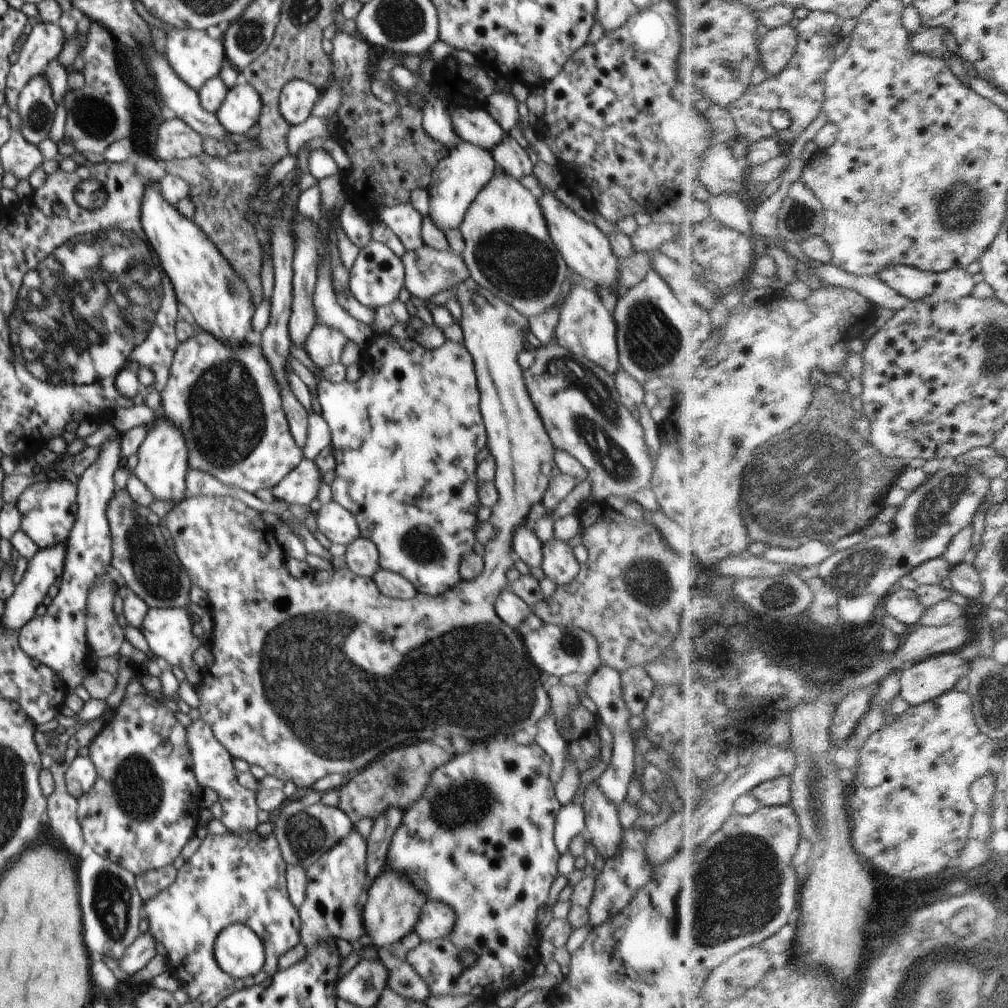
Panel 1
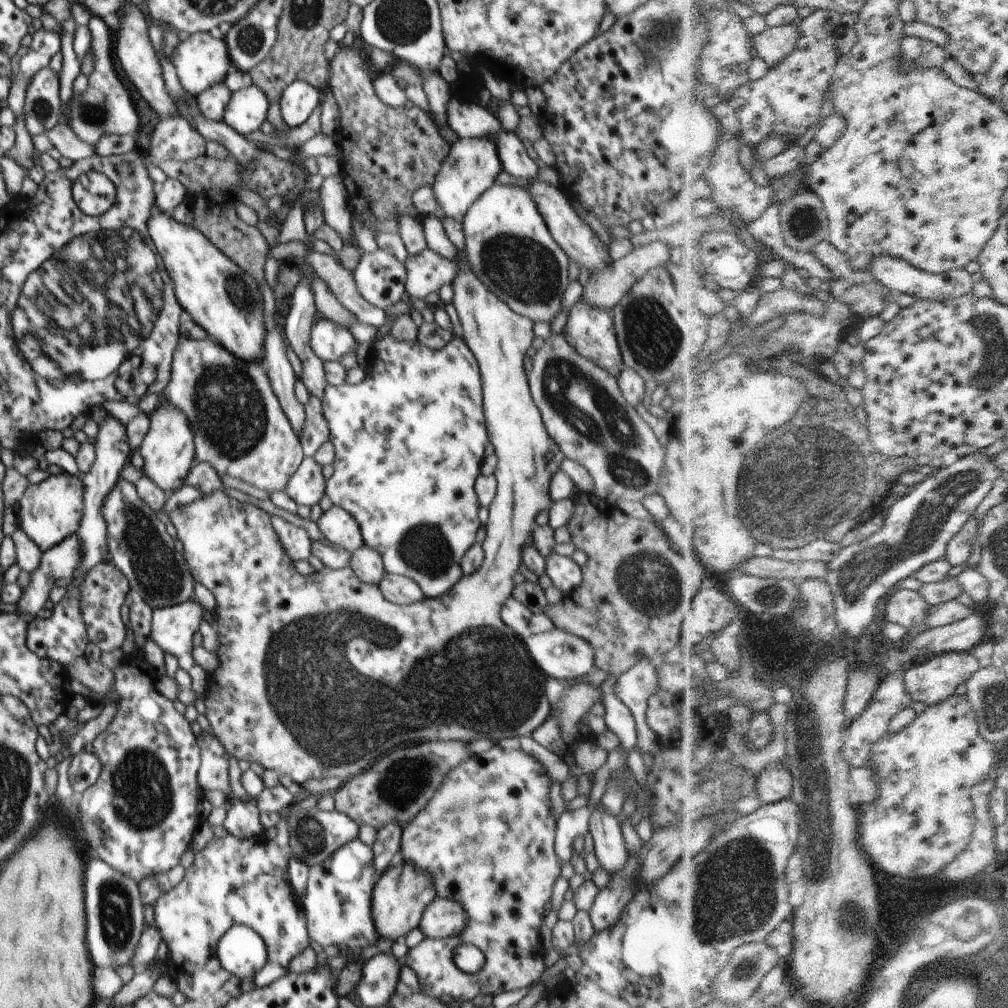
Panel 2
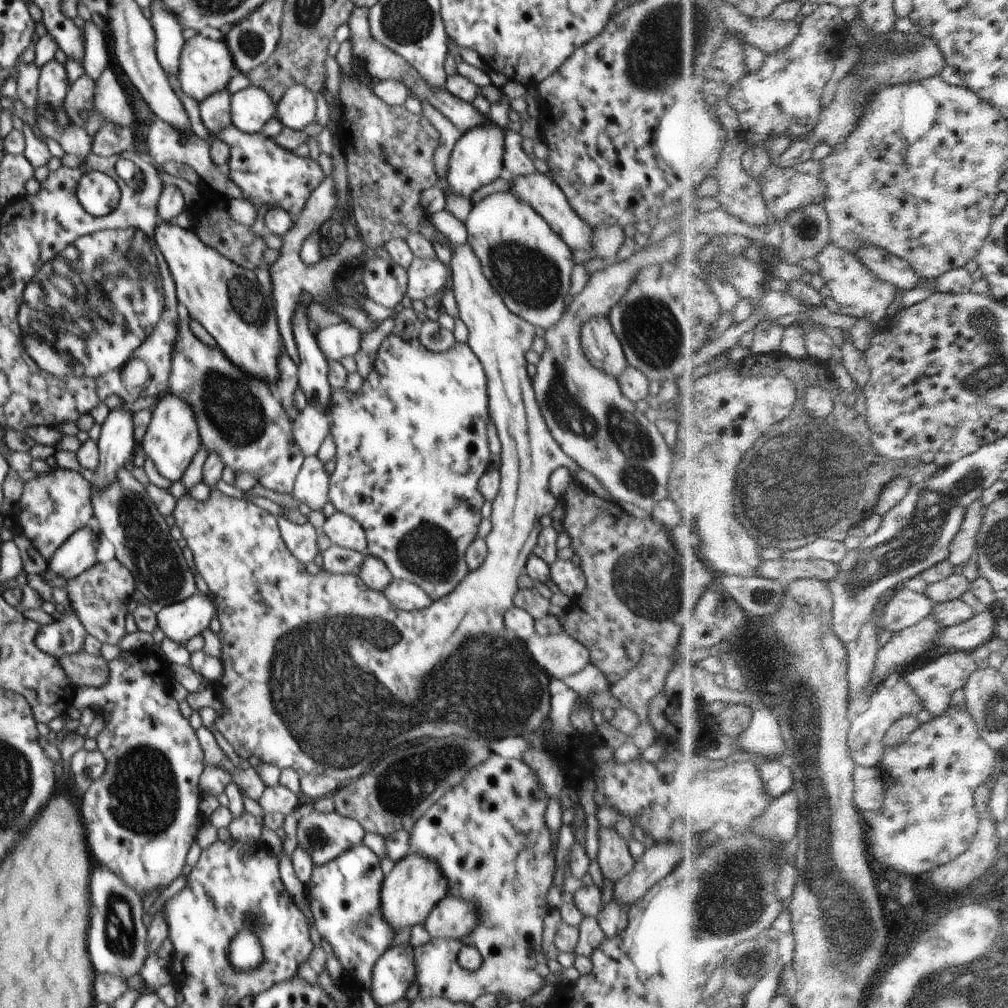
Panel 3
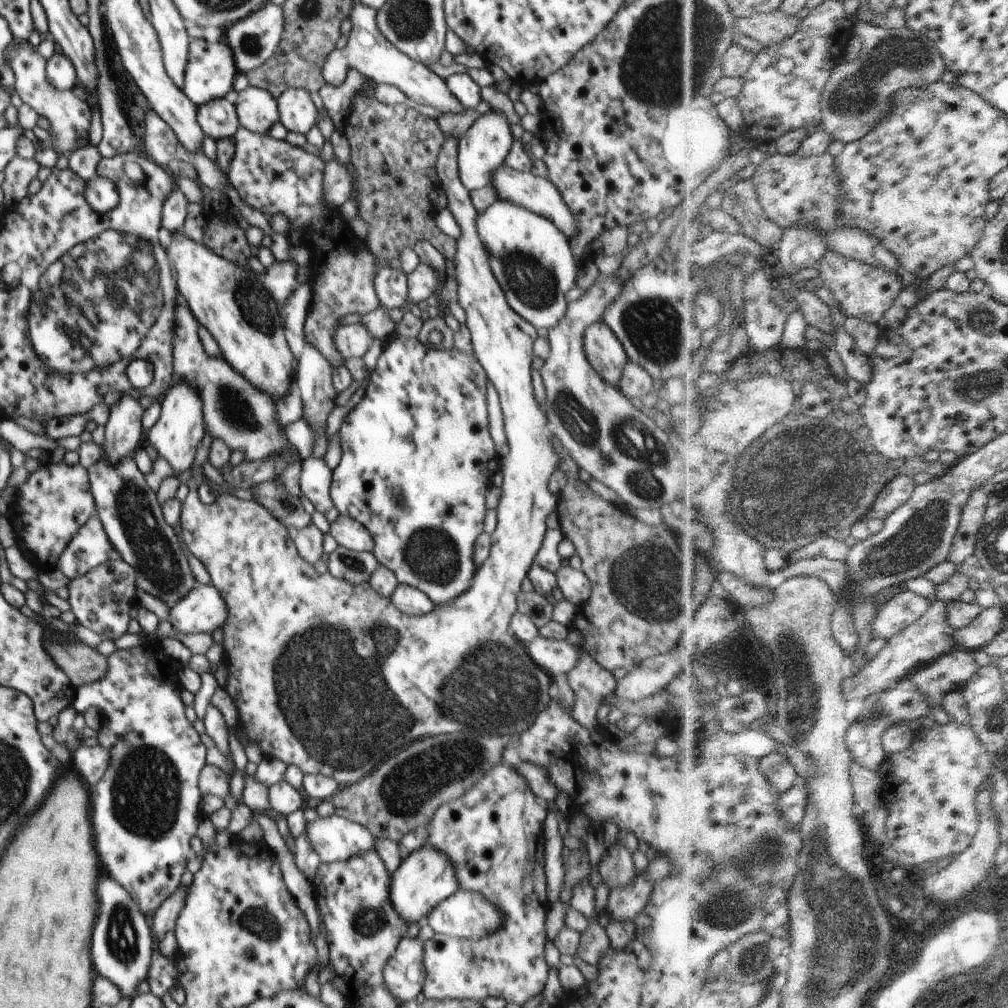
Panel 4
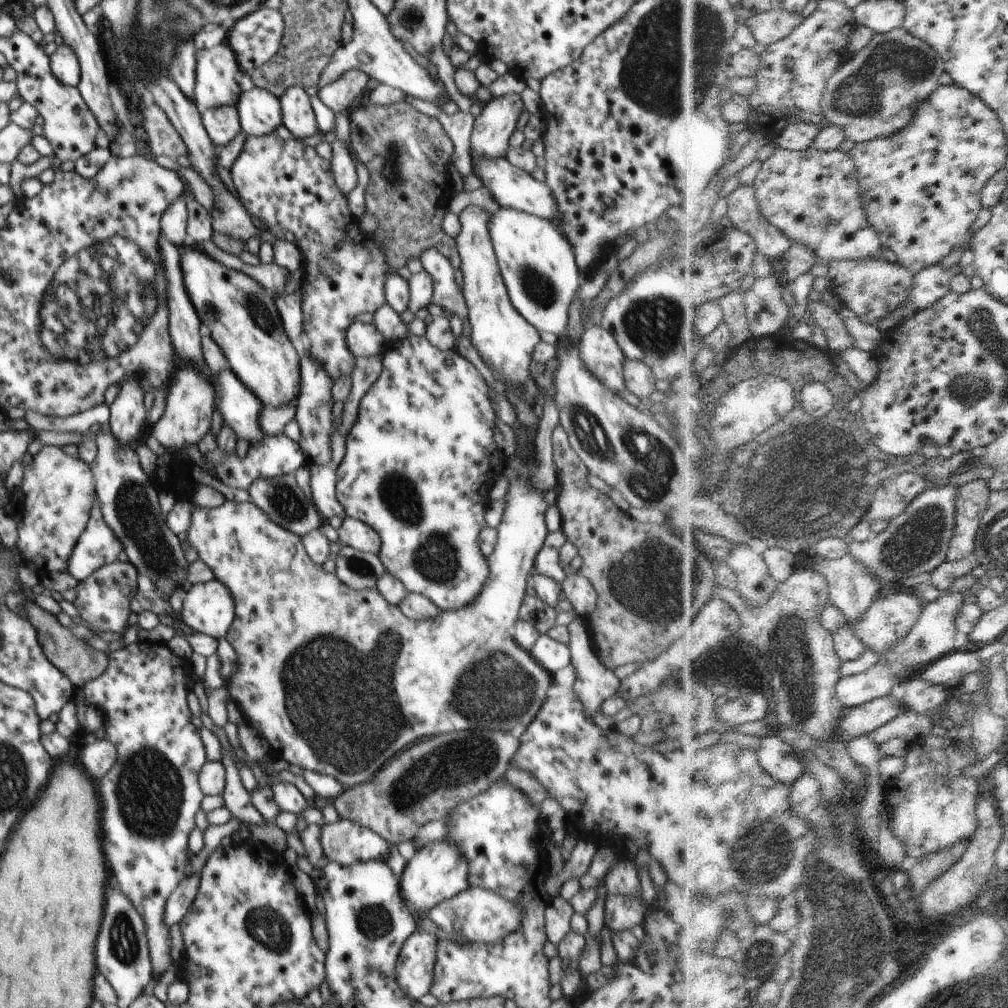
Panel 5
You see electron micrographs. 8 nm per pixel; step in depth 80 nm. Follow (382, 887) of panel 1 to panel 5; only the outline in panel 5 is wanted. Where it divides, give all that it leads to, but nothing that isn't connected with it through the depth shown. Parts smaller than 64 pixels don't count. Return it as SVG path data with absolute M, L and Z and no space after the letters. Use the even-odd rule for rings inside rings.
M442 839L427 842L416 850L400 877L399 887L405 904L419 919L439 902L470 888L468 877L469 864L461 850L454 843Z

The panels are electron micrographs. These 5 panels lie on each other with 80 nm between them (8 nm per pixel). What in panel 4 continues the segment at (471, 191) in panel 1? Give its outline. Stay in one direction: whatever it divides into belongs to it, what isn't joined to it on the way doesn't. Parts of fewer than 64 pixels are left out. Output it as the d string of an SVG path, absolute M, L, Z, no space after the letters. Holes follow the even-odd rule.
M490 108L480 115L468 132L459 140L457 147L457 167L462 184L470 191L476 188L484 188L490 184L491 176L502 163L513 145L513 137L510 132L510 123L502 111Z

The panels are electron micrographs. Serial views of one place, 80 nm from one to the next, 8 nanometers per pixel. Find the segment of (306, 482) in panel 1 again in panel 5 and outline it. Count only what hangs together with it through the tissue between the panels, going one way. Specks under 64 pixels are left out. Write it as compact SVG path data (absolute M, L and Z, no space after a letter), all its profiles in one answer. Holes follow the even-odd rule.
M311 465L311 493L313 503L320 516L332 518L340 516L343 520L348 518L345 508L339 503L336 496L336 485L339 477L332 466Z

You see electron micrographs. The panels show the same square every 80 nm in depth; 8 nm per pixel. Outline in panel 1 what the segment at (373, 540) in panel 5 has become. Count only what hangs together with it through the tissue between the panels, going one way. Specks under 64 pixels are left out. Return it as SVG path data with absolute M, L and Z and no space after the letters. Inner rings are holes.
M334 500L323 504L315 516L317 528L332 543L344 544L348 548L361 536L354 515Z

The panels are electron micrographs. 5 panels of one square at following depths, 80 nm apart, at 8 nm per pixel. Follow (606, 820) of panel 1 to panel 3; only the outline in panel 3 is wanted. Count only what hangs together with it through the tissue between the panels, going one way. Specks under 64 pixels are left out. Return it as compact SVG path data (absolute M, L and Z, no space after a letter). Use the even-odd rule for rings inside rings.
M600 826L600 848L598 852L598 864L604 879L615 883L620 877L626 876L635 860L628 851L627 842L618 834L616 829L607 829Z

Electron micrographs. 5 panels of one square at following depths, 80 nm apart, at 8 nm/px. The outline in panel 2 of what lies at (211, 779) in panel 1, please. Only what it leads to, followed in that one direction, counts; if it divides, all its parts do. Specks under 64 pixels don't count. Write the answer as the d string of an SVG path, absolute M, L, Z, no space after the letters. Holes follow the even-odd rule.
M203 731L201 737L196 737L201 752L201 765L197 774L197 781L205 790L222 790L228 797L230 777L228 776L228 759L231 755L218 739ZM231 792L232 807L227 810L224 828L230 835L240 840L250 839L253 836L263 836L264 828L260 824L257 799L250 796L248 802L242 802Z

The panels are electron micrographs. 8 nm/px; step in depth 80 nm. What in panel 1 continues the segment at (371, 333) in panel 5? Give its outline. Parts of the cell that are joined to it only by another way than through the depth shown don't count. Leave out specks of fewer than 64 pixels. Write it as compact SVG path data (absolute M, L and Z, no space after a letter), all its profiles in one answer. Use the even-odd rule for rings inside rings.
M324 323L314 325L305 342L305 350L312 362L321 370L325 366L340 363L349 338L339 330Z

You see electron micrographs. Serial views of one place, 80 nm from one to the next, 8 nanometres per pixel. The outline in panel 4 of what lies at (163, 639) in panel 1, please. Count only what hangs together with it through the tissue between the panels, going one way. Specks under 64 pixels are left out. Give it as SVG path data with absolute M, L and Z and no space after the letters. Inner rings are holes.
M210 582L207 585L196 584L176 606L171 608L170 614L169 622L174 629L184 634L210 633L212 635L216 629L224 626L229 617L229 610L220 591Z

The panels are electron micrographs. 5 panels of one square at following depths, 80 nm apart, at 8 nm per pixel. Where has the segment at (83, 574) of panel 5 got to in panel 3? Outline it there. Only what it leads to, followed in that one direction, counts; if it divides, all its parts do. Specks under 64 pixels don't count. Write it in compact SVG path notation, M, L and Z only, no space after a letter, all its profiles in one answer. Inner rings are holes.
M91 524L74 532L48 560L47 570L63 573L72 579L80 576L99 562L96 557L99 535Z

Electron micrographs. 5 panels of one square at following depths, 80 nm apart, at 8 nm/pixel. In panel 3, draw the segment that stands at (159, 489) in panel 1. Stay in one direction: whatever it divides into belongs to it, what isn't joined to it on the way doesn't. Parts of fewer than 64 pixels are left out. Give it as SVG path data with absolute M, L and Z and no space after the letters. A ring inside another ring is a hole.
M170 392L159 396L159 401L153 410L151 423L148 425L139 447L150 456L158 472L172 483L180 480L200 445L198 425L190 403Z

